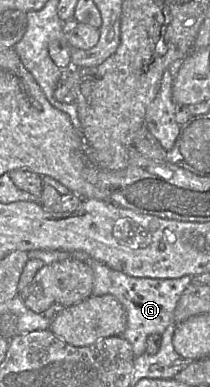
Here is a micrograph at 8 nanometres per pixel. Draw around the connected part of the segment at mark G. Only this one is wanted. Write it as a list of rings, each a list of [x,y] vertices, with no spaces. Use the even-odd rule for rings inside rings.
[[[32,250],[28,252],[29,259],[41,259],[44,264],[51,264],[70,257],[84,260],[92,268],[94,274],[92,296],[112,295],[123,305],[127,315],[127,325],[125,331],[120,336],[130,343],[134,357],[138,357],[146,352],[146,340],[150,335],[157,334],[161,336],[164,330],[173,323],[176,304],[191,281],[189,276],[175,279],[128,276],[79,251]]]

